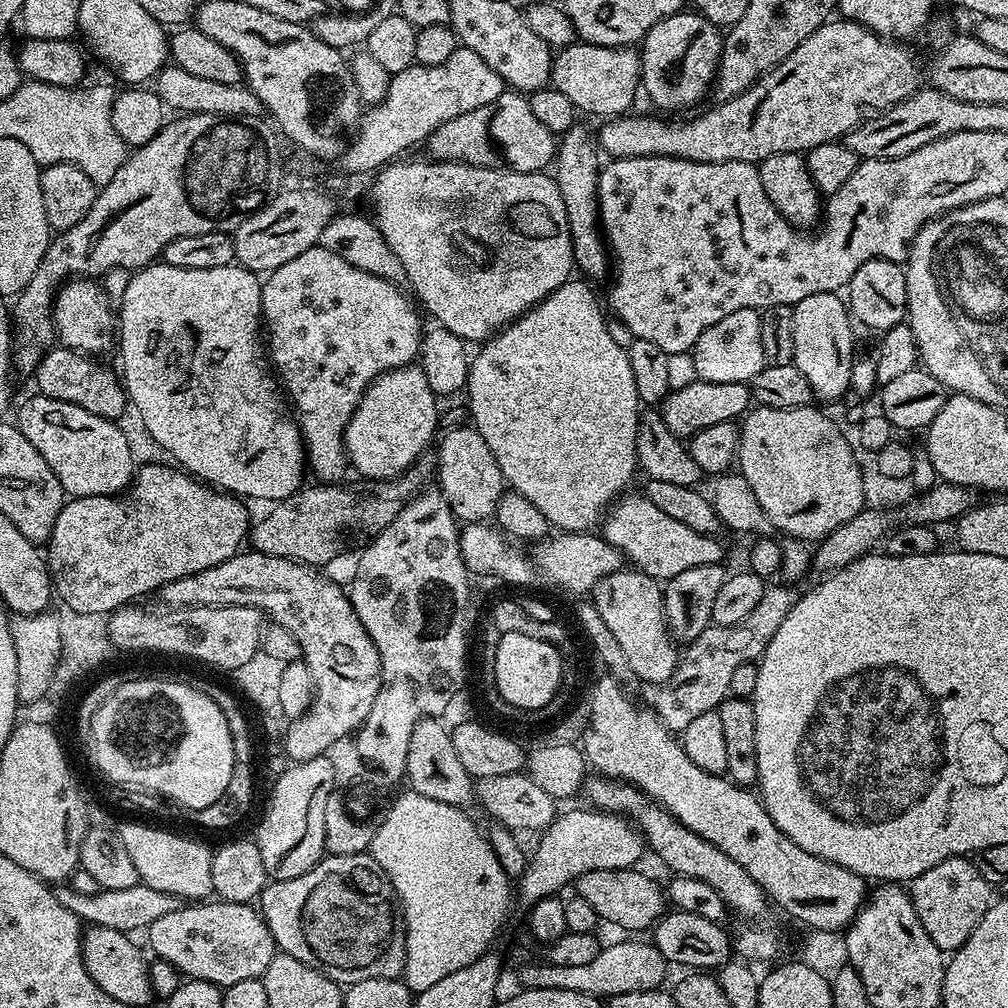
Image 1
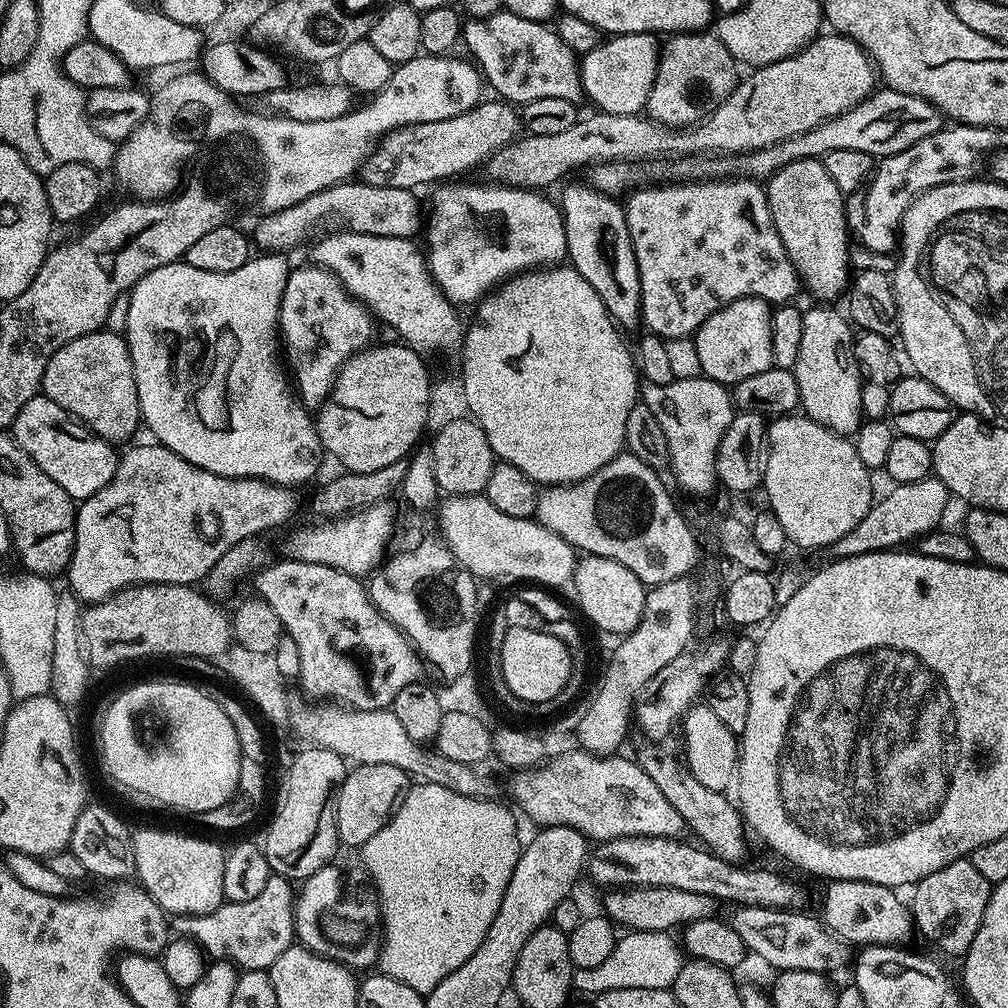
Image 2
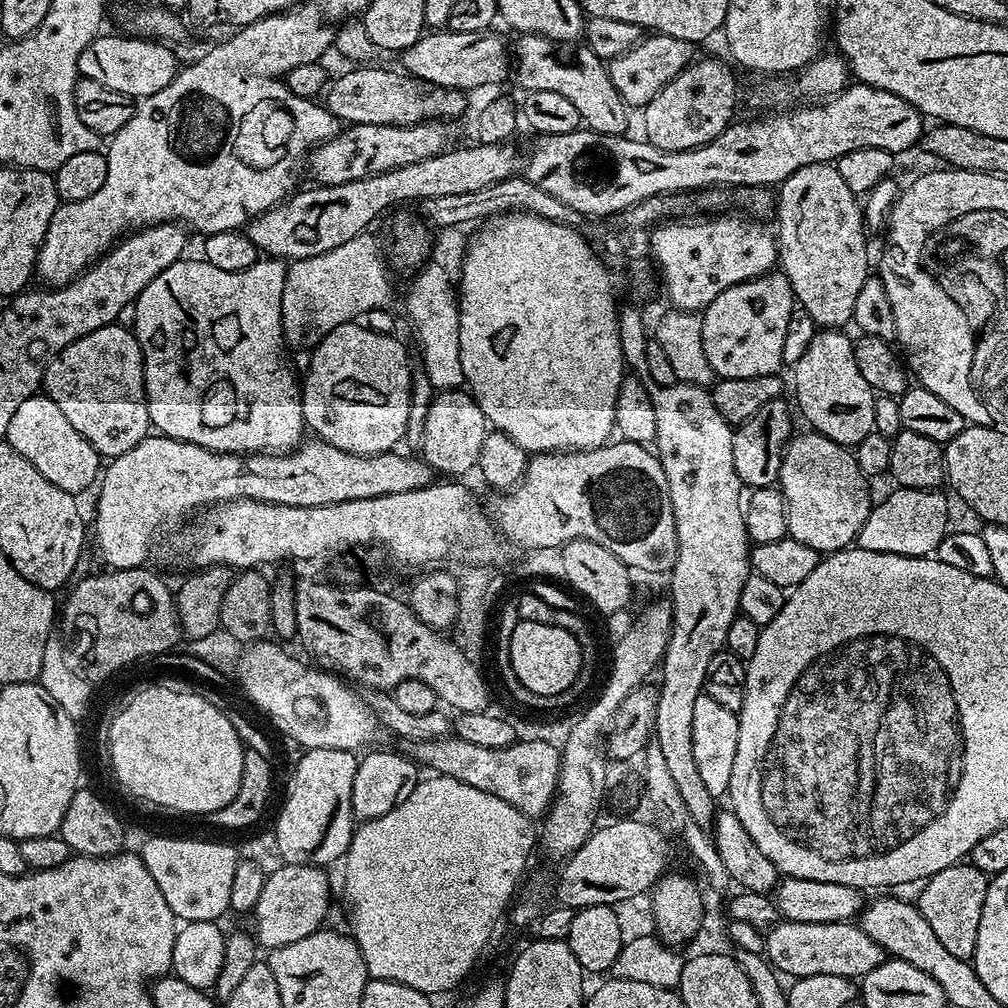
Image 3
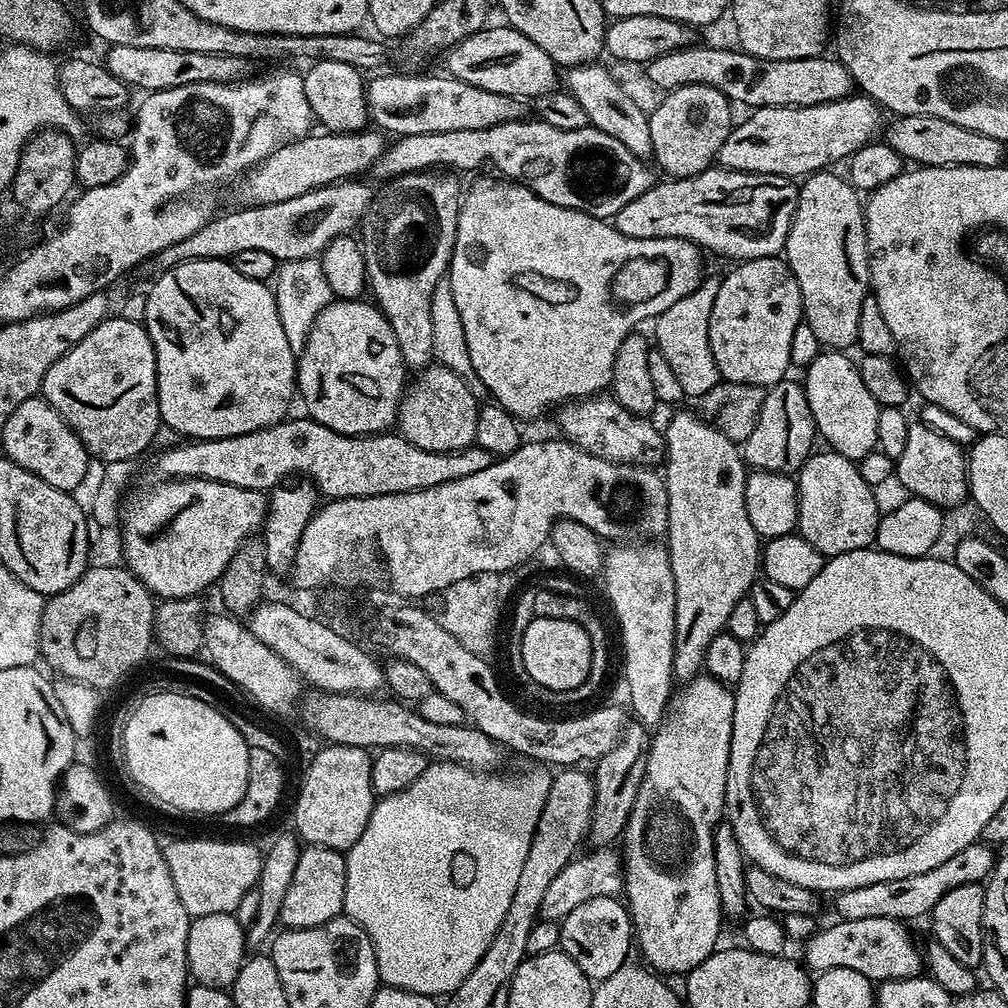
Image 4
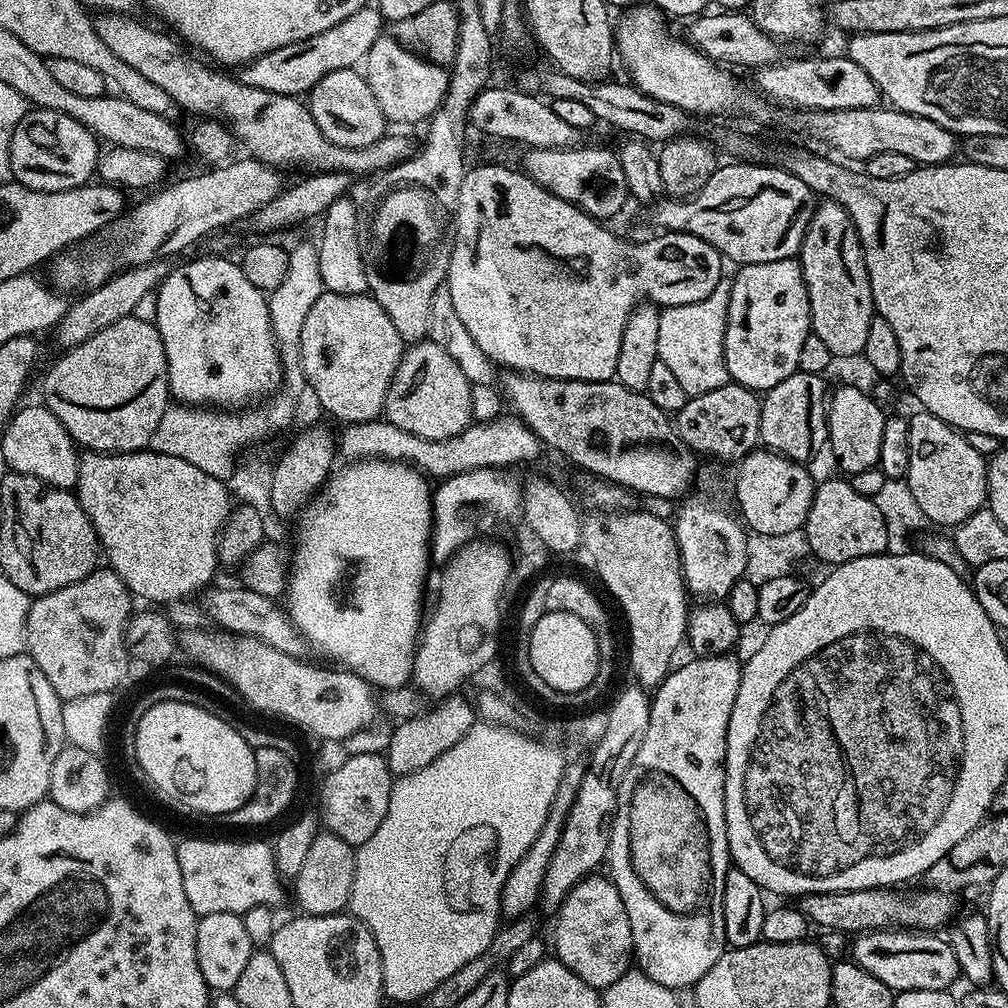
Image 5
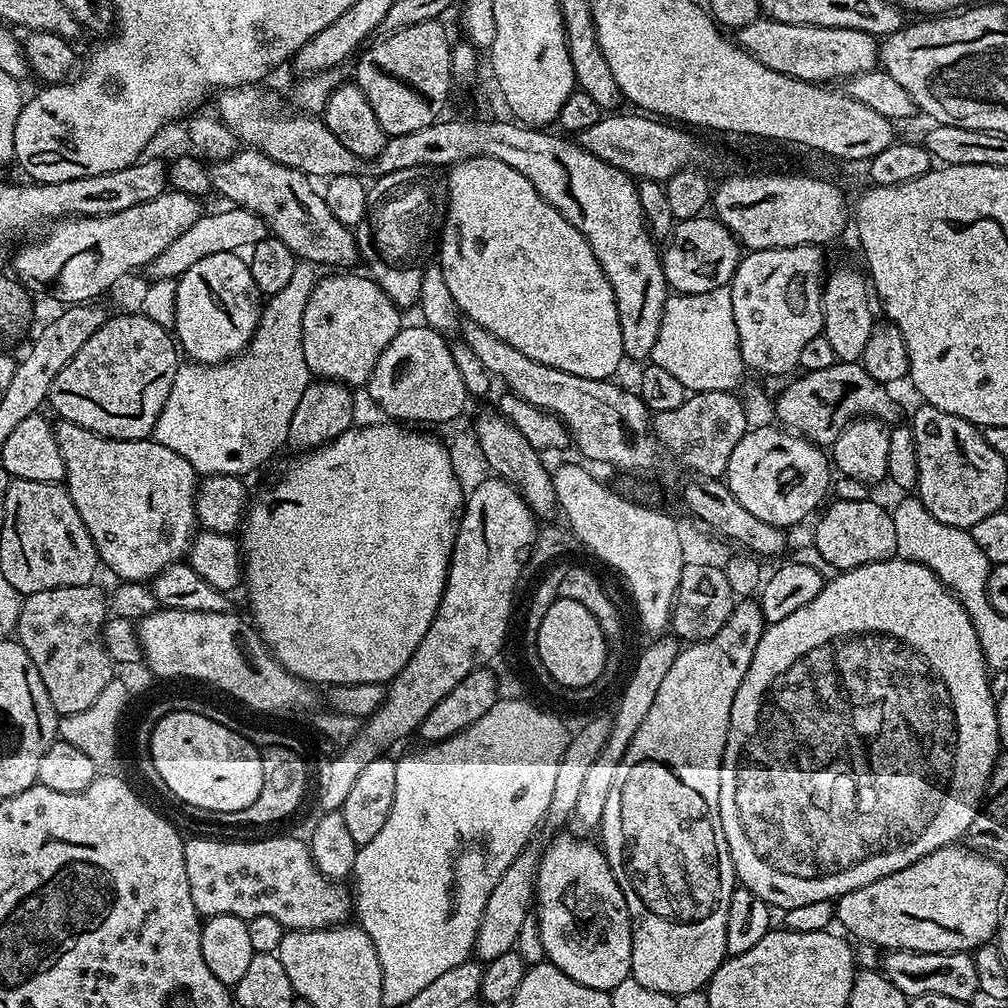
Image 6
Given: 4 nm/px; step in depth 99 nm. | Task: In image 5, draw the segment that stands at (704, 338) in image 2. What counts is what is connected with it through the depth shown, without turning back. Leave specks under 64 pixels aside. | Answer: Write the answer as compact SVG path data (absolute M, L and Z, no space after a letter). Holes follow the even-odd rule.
M799 259L779 260L778 262L758 262L745 264L732 280L730 302L728 303L728 321L724 335L724 361L728 367L728 375L733 381L757 394L778 386L782 378L790 378L790 374L798 371L798 354L802 350L802 342L812 331L811 306L808 304L807 284L803 278L803 270Z

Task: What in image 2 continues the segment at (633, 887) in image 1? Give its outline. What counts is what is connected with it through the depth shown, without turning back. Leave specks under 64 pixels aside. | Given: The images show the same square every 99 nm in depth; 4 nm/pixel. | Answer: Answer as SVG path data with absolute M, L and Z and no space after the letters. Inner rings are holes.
M640 887L613 889L604 900L603 911L613 923L624 924L631 931L664 932L690 923L713 919L720 908L719 901L709 895L695 894L674 887Z

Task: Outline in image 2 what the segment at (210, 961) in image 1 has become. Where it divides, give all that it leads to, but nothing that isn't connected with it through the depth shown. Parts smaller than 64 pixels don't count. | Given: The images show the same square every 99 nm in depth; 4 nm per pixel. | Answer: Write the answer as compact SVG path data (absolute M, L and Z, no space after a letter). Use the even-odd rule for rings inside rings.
M272 875L266 886L250 902L237 904L222 903L205 916L178 916L174 920L181 937L193 940L201 948L205 957L212 960L223 960L236 965L240 970L267 970L287 948L293 947L296 934L296 913L294 911L294 884L285 876Z

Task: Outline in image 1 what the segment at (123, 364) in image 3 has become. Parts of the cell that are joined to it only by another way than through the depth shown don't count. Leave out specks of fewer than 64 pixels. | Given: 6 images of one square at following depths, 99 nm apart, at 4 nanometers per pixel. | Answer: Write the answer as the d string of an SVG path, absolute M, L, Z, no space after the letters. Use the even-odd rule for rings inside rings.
M53 347L44 353L40 364L36 367L35 391L46 398L54 398L58 402L70 402L74 406L82 406L82 410L90 410L90 414L98 414L107 420L119 421L124 411L129 411L130 401L121 377L116 376L100 364L99 359L83 352L75 352L73 348Z

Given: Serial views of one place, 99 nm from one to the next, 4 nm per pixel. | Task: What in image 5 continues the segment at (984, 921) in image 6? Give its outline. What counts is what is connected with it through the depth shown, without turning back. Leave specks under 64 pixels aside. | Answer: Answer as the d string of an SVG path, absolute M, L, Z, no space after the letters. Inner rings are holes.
M891 887L853 892L812 892L803 897L802 911L815 927L817 924L817 929L832 929L847 934L876 932L879 928L940 930L953 919L957 911L952 901L955 899L946 892L924 890L921 896L895 896L892 892L895 891Z

